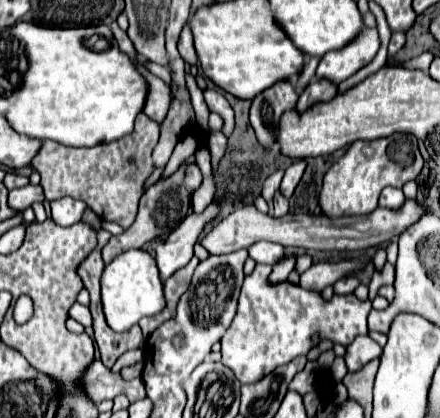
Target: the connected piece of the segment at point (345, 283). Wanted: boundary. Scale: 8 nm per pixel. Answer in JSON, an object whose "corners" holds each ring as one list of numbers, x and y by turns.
{"corners":[[350,274,350,276,346,276,346,278,340,278,340,280,334,284,334,292,338,292,338,294,348,294,348,292,354,292,358,284,360,284,358,276,356,276,356,274]]}

